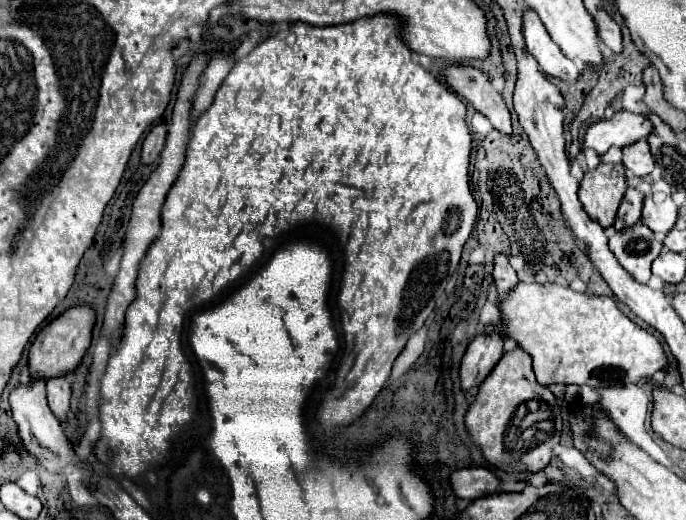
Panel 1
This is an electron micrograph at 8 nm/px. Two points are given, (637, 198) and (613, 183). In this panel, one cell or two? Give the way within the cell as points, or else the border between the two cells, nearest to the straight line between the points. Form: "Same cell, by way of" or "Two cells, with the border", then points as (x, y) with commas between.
Two cells, with the border (613, 226), (619, 205), (621, 204), (625, 191), (628, 189), (628, 187)

